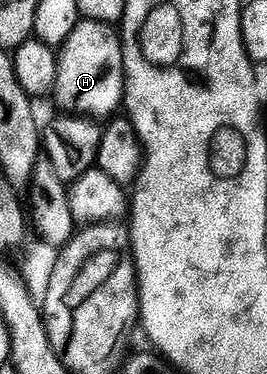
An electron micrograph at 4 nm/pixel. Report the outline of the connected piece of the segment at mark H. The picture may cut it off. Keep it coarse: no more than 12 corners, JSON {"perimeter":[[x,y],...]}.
{"perimeter":[[82,20],[57,55],[66,115],[122,109],[125,52],[107,22]]}

